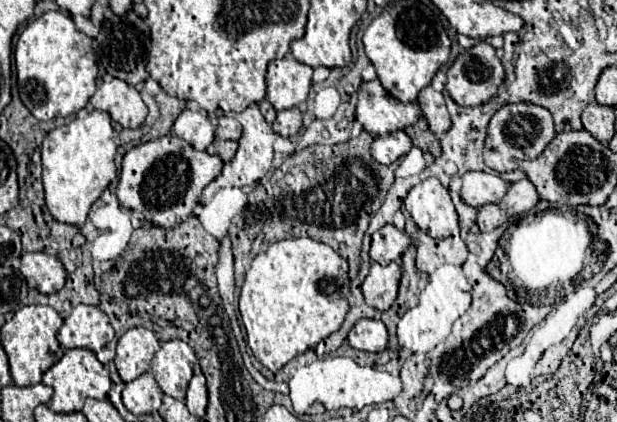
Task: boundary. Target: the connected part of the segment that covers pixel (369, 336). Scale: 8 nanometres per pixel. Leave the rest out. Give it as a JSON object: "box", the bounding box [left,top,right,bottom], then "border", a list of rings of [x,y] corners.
{"box":[349,319,387,351],"border":[[[361,319],[349,331],[349,345],[361,351],[385,351],[387,347],[387,327],[383,321],[375,319]]]}

